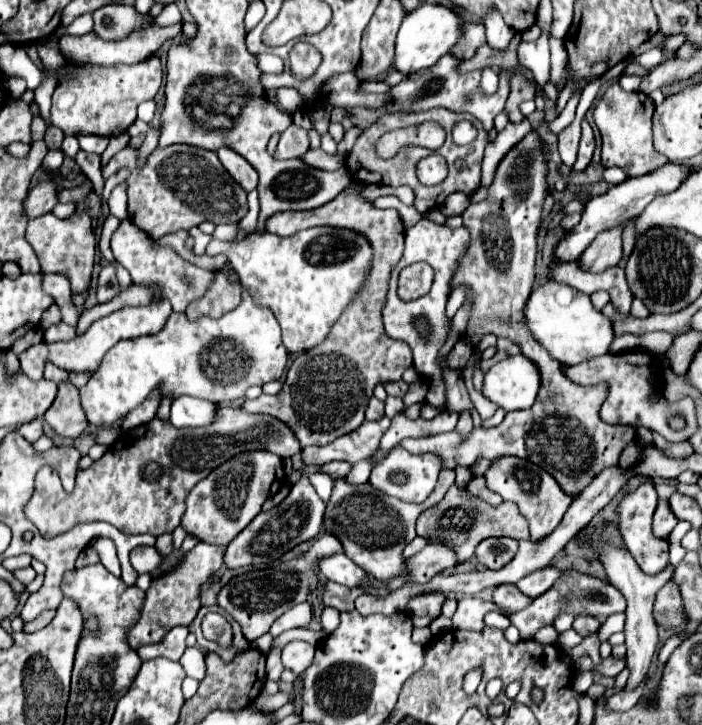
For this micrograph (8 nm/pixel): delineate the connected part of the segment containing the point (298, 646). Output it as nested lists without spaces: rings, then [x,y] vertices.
[[[295,640],[281,650],[281,662],[285,668],[289,668],[293,674],[299,676],[311,664],[313,652],[315,652],[315,646],[303,640]]]

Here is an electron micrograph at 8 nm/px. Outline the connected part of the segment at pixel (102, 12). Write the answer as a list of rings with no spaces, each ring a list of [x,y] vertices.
[[[101,6],[93,12],[95,28],[93,32],[99,38],[123,38],[131,30],[141,30],[143,26],[153,24],[153,18],[147,14],[137,14],[133,6]]]

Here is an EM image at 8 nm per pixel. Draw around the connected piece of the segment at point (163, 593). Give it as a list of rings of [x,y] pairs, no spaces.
[[[199,542],[193,550],[189,550],[183,556],[183,560],[175,568],[171,568],[163,576],[151,580],[151,586],[145,592],[141,614],[127,632],[127,642],[133,650],[137,650],[145,644],[161,642],[163,636],[167,634],[167,630],[171,630],[175,626],[191,624],[191,620],[197,616],[197,610],[201,608],[201,602],[199,602],[201,584],[205,584],[221,568],[223,554],[225,554],[225,546]]]

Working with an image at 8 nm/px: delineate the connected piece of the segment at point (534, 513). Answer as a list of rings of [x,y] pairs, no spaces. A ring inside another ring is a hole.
[[[505,456],[493,460],[491,468],[485,472],[487,486],[497,492],[503,500],[511,500],[519,506],[519,512],[527,518],[529,528],[531,528],[531,538],[545,538],[555,530],[559,524],[559,518],[563,518],[563,510],[571,506],[571,494],[565,494],[563,488],[557,484],[557,480],[545,472],[543,468],[535,466],[533,462],[515,458],[515,456]]]

